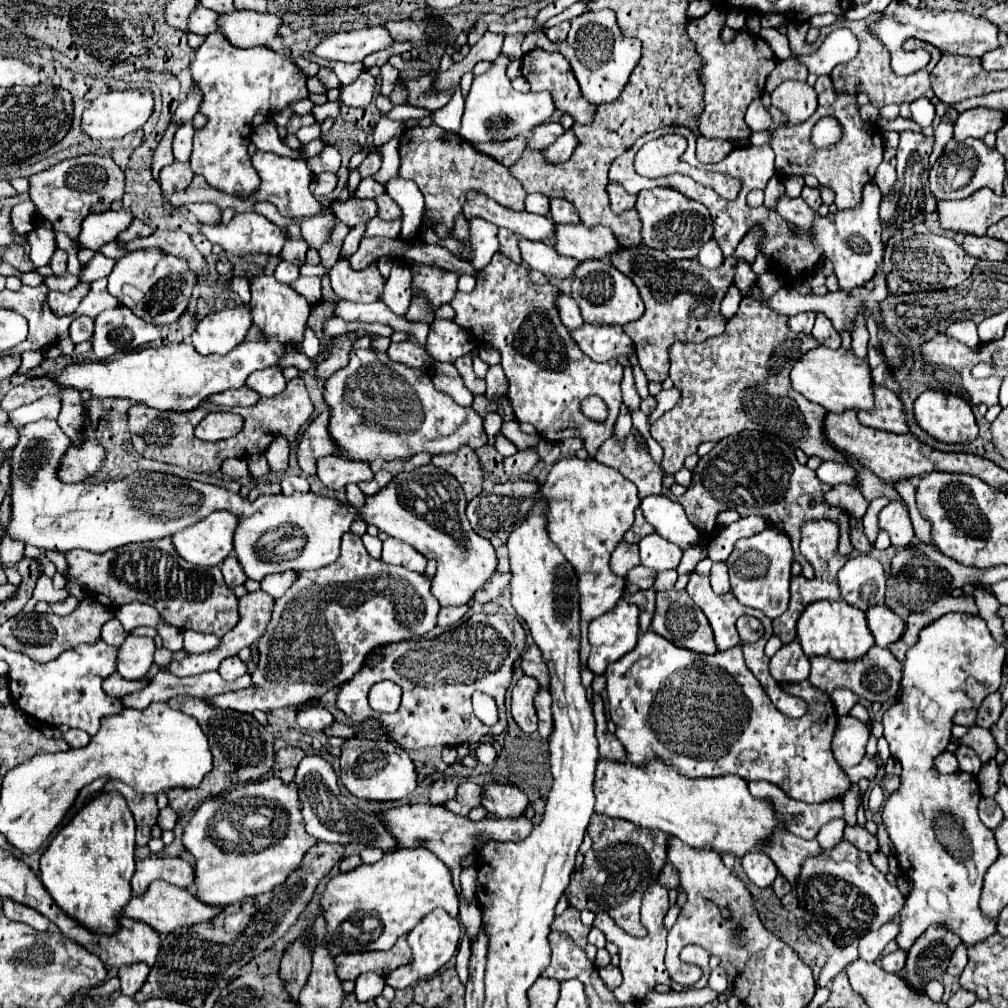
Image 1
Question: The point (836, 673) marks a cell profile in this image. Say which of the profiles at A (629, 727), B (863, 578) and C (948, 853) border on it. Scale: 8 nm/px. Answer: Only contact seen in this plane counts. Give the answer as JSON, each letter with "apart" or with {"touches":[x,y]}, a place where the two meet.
{"A":{"touches":[818,688]},"B":"apart","C":{"touches":[899,682]}}

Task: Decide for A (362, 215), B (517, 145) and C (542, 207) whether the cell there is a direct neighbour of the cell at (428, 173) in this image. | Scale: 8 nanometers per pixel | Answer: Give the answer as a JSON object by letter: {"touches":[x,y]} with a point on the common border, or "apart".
{"A":"apart","B":{"touches":[490,156]},"C":{"touches":[525,201]}}

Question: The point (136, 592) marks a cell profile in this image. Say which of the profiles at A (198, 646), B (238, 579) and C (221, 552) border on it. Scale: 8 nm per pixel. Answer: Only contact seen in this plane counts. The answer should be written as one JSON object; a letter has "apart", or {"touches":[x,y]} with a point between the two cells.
{"A":{"touches":[202,633]},"B":{"touches":[224,579]},"C":{"touches":[188,560]}}

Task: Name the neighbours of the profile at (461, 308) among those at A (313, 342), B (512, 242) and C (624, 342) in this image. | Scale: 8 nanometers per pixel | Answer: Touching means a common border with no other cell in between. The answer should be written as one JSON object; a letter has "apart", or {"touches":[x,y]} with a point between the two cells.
{"A":"apart","B":{"touches":[509,258]},"C":{"touches":[587,354]}}

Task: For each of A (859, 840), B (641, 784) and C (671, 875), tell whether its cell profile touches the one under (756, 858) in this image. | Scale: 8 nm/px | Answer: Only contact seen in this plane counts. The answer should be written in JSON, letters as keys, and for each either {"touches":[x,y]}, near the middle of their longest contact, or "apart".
{"A":"apart","B":{"touches":[750,851]},"C":"apart"}

